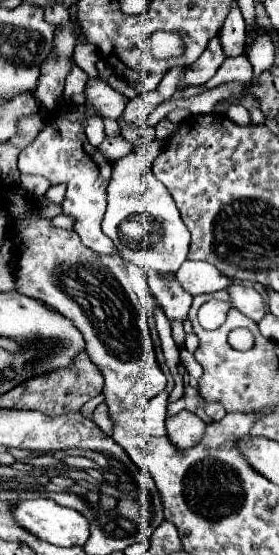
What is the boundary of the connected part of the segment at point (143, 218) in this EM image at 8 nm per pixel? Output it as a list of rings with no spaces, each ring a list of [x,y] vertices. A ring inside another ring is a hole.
[[[163,142],[139,146],[127,156],[112,164],[111,178],[107,187],[107,212],[101,222],[103,232],[115,242],[121,256],[146,271],[162,268],[177,270],[189,252],[189,230],[183,224],[179,210],[167,188],[153,176],[152,164],[163,150]]]

